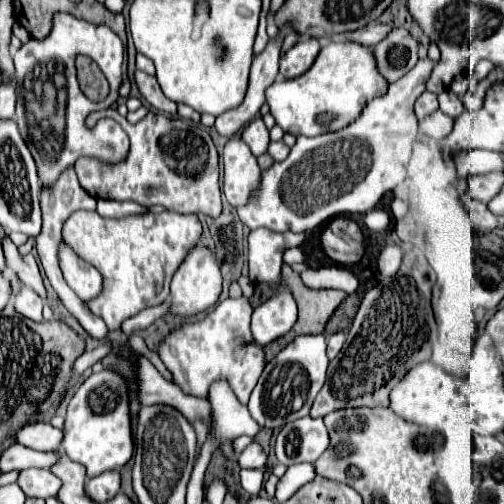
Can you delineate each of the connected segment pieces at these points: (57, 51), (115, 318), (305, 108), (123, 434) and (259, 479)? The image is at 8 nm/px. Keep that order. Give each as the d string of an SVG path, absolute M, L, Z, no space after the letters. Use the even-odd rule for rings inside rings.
M55 14L53 16L53 28L51 28L49 36L41 42L29 40L15 54L13 60L15 60L15 70L17 70L17 124L19 124L19 132L23 134L23 140L27 142L27 146L29 146L29 150L37 162L41 184L51 184L61 174L61 170L75 164L75 160L79 156L95 156L101 160L115 160L115 162L125 158L129 142L127 142L127 134L123 132L123 128L117 122L103 120L93 130L89 130L85 126L85 118L91 112L105 110L117 102L119 88L123 82L123 56L125 56L123 42L109 26L85 22L85 20L75 18L71 14ZM81 54L93 58L97 62L97 66L101 68L101 72L105 74L105 78L109 80L111 92L103 102L91 102L79 88L77 72L75 72L75 58Z
M79 210L63 226L65 244L85 262L93 264L105 278L103 294L89 302L93 314L105 320L109 330L117 330L123 320L149 306L159 306L169 296L169 282L183 264L191 248L201 240L201 222L197 214L143 214L121 220L101 218L97 212Z
M331 40L321 48L309 72L287 82L273 82L267 88L267 104L285 132L293 136L321 136L355 122L363 112L363 104L387 94L387 88L389 82L377 68L373 48L349 40Z
M105 368L101 372L93 372L69 402L61 448L73 462L87 468L89 478L99 476L105 470L119 470L133 456L135 444L131 432L129 396L129 380L117 370Z
M241 470L241 486L245 492L257 496L263 488L263 470Z

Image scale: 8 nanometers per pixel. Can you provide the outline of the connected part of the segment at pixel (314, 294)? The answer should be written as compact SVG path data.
M289 264L283 266L283 278L285 278L285 284L295 294L295 300L299 306L299 320L283 338L277 338L275 342L265 346L265 358L267 360L275 358L287 346L287 342L291 342L293 338L297 338L301 334L323 334L329 318L333 316L333 312L339 308L339 304L347 296L343 290L307 288L303 284L301 276Z

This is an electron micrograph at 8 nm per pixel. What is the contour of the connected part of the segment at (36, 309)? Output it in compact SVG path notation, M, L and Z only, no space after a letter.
M21 288L21 292L15 296L15 310L29 320L43 320L43 300L31 288Z

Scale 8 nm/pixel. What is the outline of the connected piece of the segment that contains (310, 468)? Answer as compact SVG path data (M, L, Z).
M303 462L303 464L289 466L287 472L285 472L285 476L277 484L275 500L277 502L289 500L301 486L305 486L311 480L315 480L315 476L317 476L317 472L315 472L315 466L311 462Z

